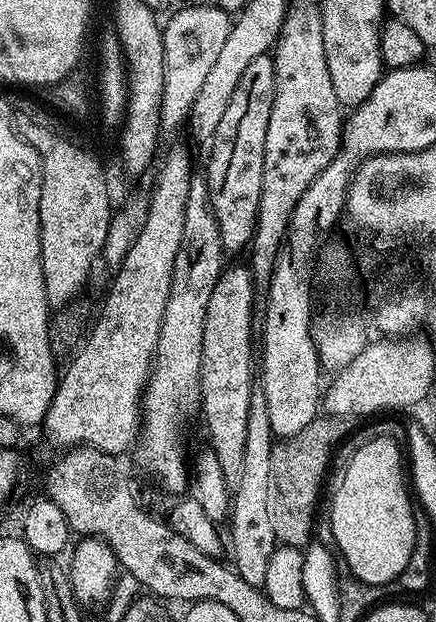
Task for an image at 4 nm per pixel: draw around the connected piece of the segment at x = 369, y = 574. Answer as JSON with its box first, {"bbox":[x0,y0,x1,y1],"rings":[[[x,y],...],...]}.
{"bbox":[330,436,416,586],"rings":[[[374,436],[371,440],[364,441],[351,454],[350,461],[342,472],[342,481],[334,492],[334,501],[330,504],[330,532],[334,535],[335,544],[333,547],[342,551],[342,556],[350,567],[349,575],[363,584],[385,586],[393,580],[395,583],[401,577],[404,566],[408,566],[408,558],[412,554],[416,538],[415,505],[408,487],[408,472],[404,467],[404,448],[399,441],[398,444],[390,436]]]}

